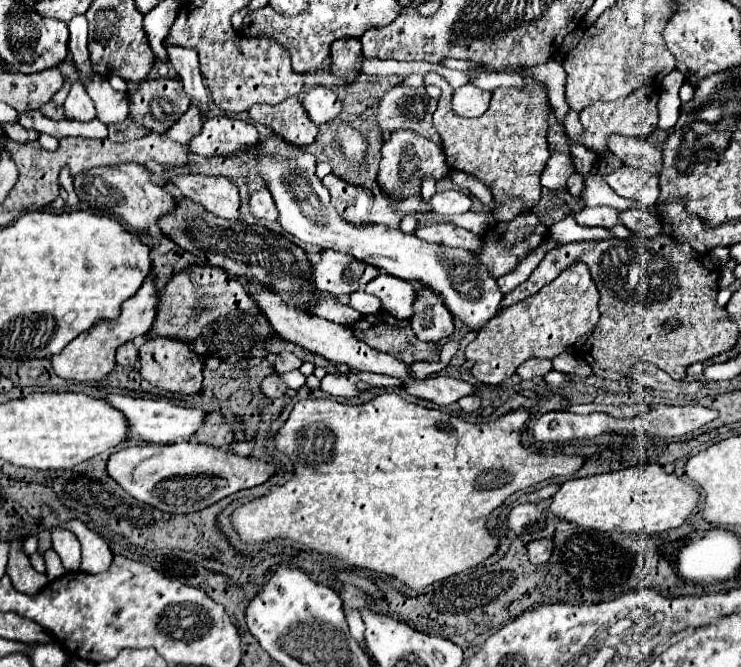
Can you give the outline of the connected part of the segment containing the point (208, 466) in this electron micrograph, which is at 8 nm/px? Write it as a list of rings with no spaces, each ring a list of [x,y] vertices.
[[[195,441],[173,445],[137,445],[109,457],[109,475],[137,501],[169,513],[195,513],[237,491],[257,487],[277,473],[275,463],[255,457],[239,457],[229,449],[219,449]]]

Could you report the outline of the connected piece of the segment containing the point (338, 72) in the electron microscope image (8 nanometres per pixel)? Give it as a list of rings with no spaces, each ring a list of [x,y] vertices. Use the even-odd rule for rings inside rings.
[[[341,39],[330,48],[331,71],[345,83],[355,83],[361,73],[361,43],[359,39]]]

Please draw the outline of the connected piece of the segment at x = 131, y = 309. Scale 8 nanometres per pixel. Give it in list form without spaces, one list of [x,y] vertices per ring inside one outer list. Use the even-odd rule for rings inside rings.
[[[147,275],[141,289],[127,299],[121,305],[121,315],[113,321],[101,321],[97,325],[93,325],[91,329],[87,329],[85,333],[77,335],[59,355],[51,357],[53,369],[59,377],[63,379],[73,379],[73,381],[97,381],[97,379],[105,379],[113,367],[115,367],[115,351],[117,347],[121,347],[123,343],[139,337],[139,335],[147,335],[155,315],[157,315],[157,301],[159,301],[159,291],[155,287],[155,275]]]

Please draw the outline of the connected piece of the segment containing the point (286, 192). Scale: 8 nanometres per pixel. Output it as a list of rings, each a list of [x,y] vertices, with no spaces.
[[[271,135],[267,141],[257,145],[255,155],[259,161],[259,173],[277,201],[279,221],[287,233],[303,243],[353,255],[357,261],[383,269],[393,277],[417,281],[429,287],[433,293],[443,297],[447,309],[457,313],[471,331],[479,331],[495,317],[503,293],[497,287],[497,279],[481,261],[475,259],[473,253],[459,247],[453,249],[447,245],[427,243],[417,235],[403,233],[401,229],[385,225],[353,225],[345,221],[335,207],[331,207],[329,193],[321,185],[321,179],[315,177],[315,157],[281,141],[277,135]]]

